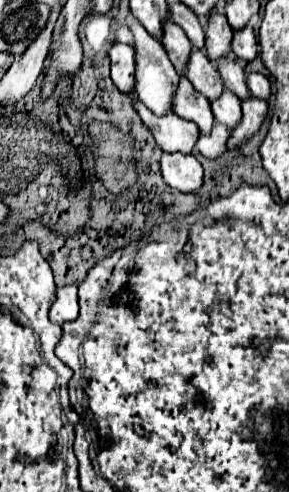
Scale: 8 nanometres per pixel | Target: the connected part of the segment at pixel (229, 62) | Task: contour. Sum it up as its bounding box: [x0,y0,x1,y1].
[215,53,251,99]

